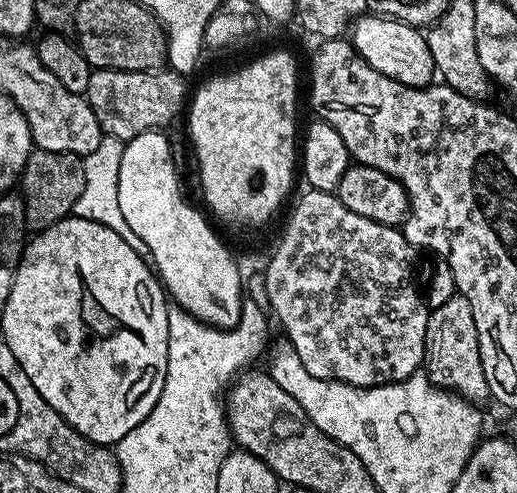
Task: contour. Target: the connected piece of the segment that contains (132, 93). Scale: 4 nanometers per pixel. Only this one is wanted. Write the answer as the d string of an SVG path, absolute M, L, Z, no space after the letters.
M171 67L153 72L93 69L87 99L101 130L109 137L128 142L143 133L163 130L176 116L183 114L190 97L185 74Z

